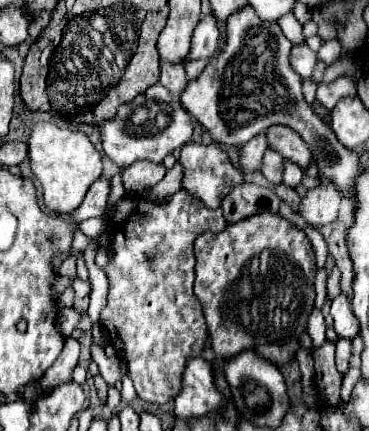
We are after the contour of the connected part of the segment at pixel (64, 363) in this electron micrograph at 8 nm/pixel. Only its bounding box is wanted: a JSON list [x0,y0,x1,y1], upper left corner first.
[41,337,79,391]

